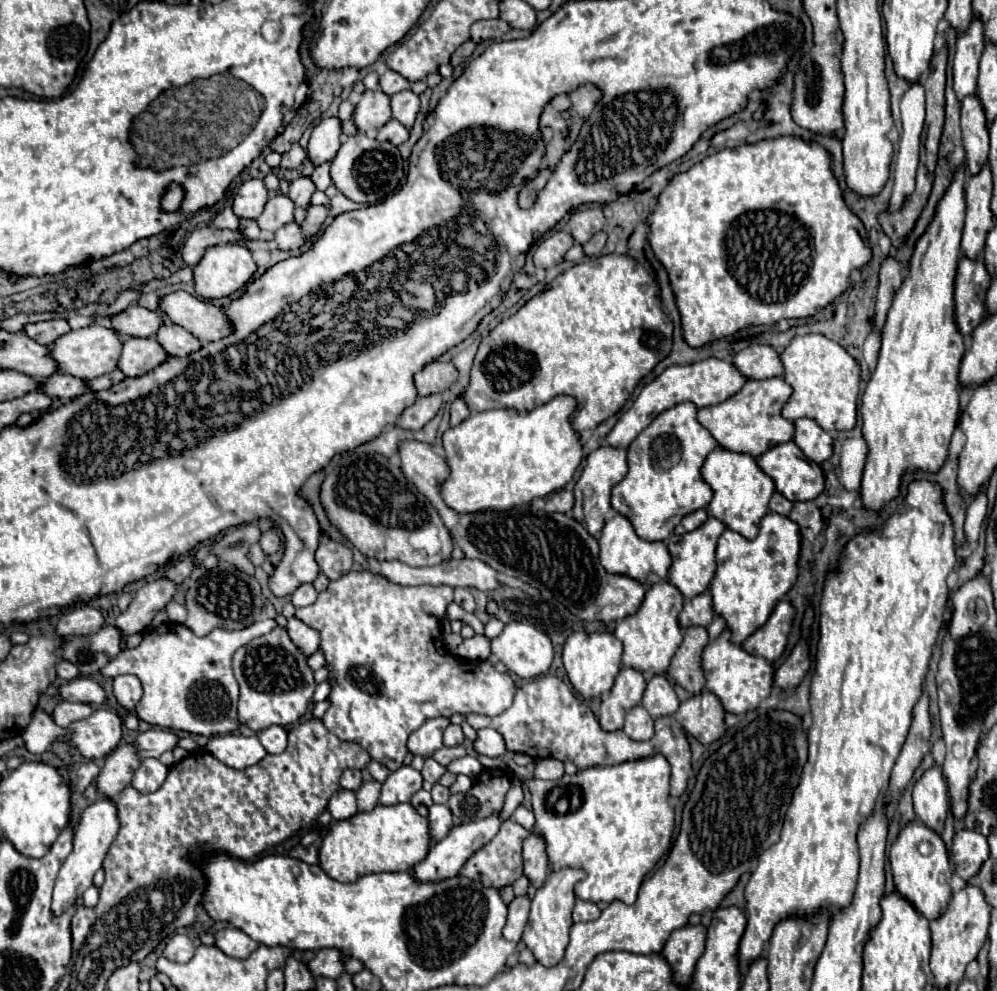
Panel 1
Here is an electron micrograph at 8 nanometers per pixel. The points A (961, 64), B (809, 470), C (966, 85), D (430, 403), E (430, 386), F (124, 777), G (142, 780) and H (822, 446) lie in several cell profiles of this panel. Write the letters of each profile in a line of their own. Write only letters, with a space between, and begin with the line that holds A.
A C
B
D
E
F
G
H

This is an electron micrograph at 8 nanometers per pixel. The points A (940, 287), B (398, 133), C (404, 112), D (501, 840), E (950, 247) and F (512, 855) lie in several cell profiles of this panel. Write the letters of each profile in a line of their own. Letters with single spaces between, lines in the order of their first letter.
A E
B
C
D F

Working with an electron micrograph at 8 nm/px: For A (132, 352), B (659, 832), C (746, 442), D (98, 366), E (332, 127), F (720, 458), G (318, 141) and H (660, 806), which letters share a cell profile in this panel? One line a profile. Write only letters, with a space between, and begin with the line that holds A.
A
B H
C
D
E G
F

